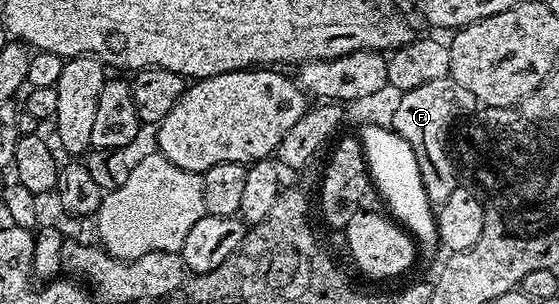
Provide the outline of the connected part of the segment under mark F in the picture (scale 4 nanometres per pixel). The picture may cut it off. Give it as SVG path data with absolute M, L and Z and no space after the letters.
M449 77L430 81L430 85L418 85L418 89L405 91L397 99L400 100L392 111L390 127L413 149L421 170L422 185L425 186L426 197L429 198L430 203L442 204L458 186L458 179L456 179L458 167L450 154L448 126L459 115L468 115L472 110L477 110L478 104L474 93L470 93L470 89L462 89L462 85L458 85Z

